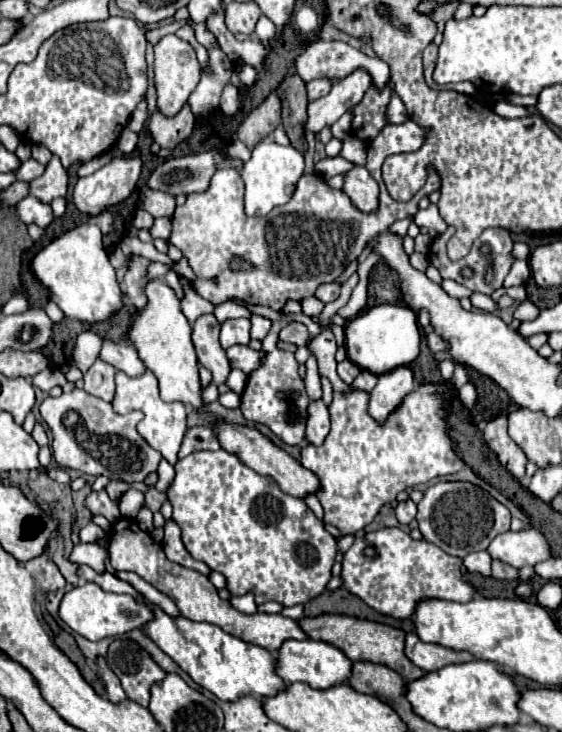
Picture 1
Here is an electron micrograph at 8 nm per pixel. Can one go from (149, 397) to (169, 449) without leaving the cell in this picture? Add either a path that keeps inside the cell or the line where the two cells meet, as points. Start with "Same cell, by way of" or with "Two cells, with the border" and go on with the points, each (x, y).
Same cell, by way of (160, 424)

